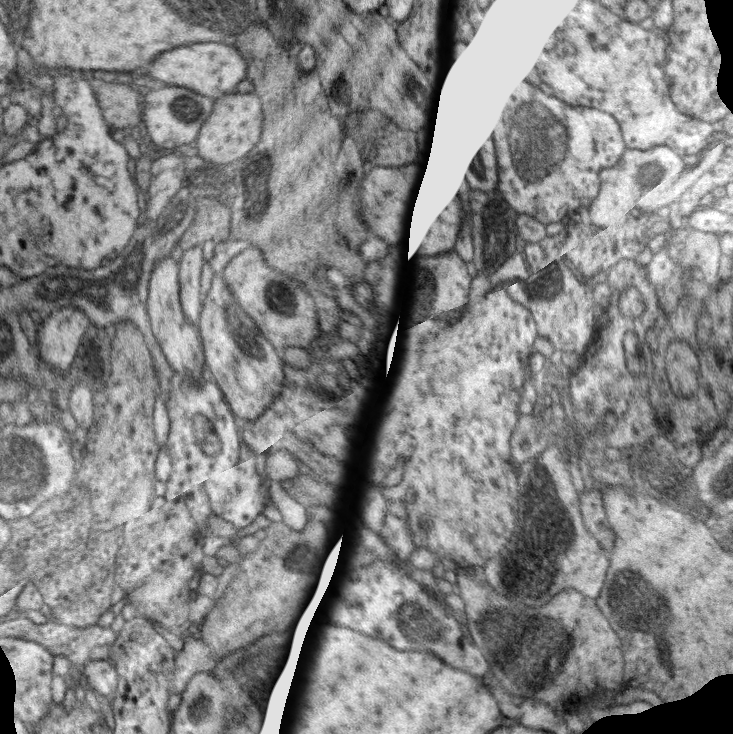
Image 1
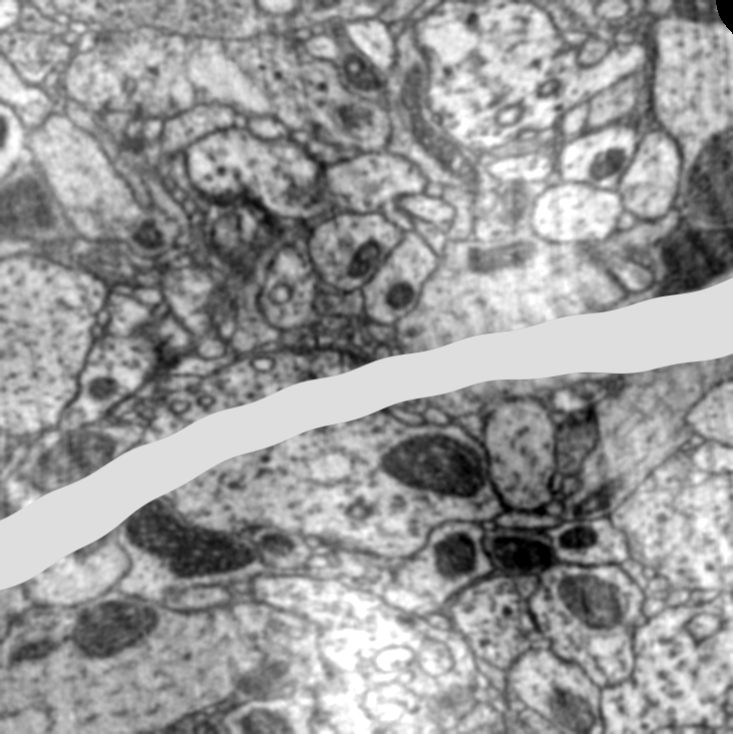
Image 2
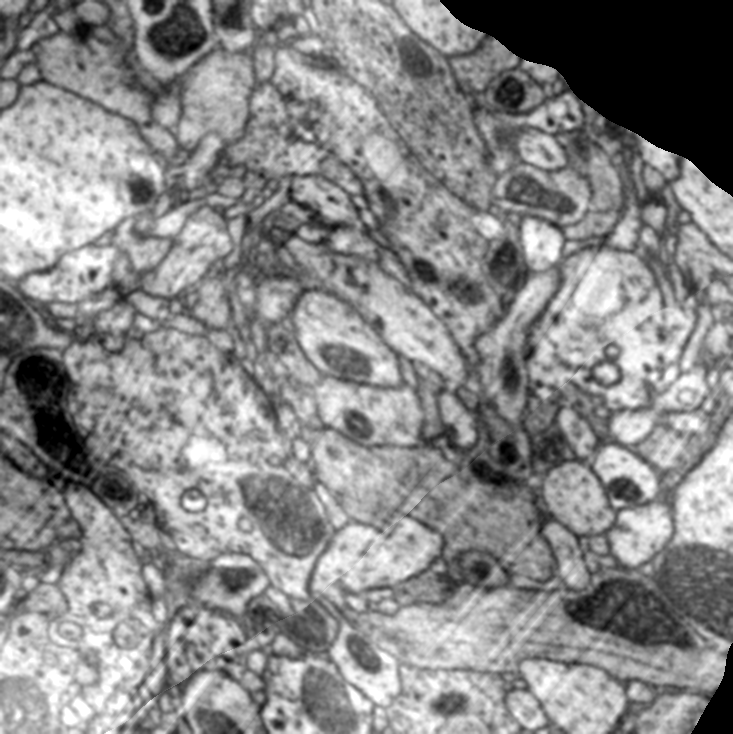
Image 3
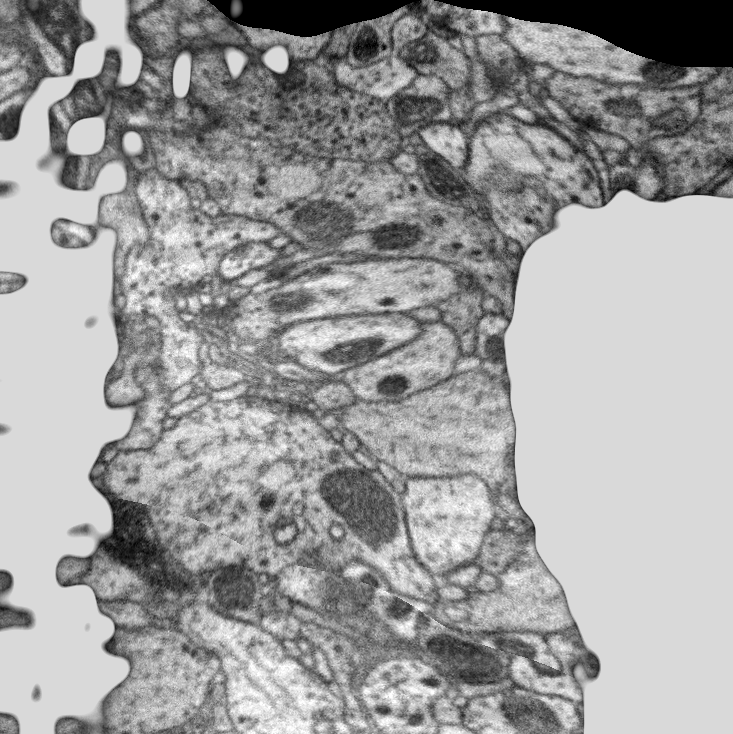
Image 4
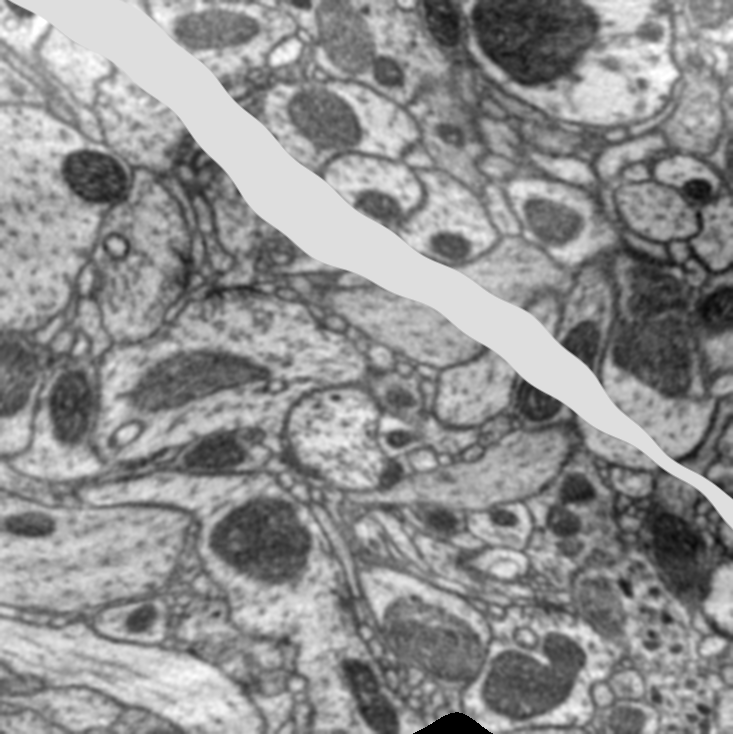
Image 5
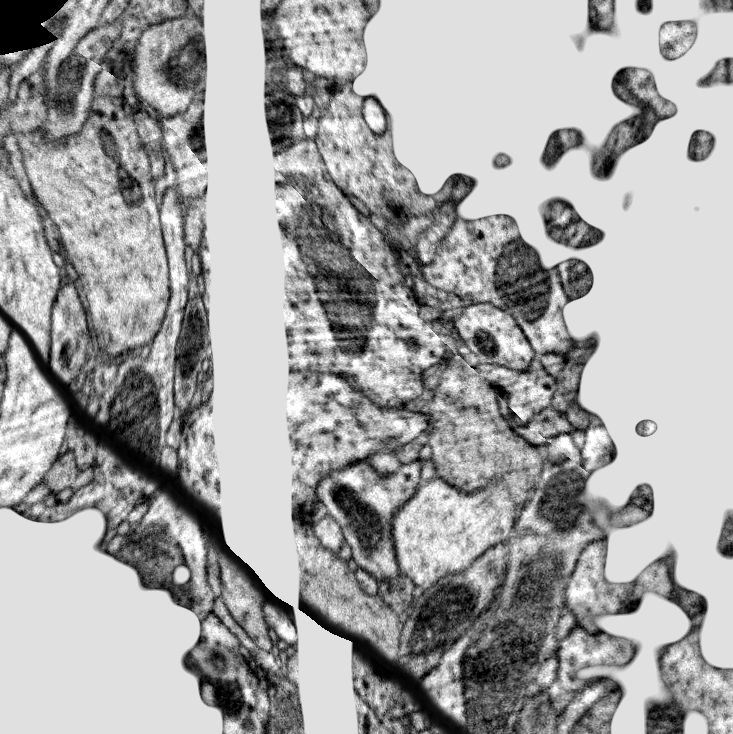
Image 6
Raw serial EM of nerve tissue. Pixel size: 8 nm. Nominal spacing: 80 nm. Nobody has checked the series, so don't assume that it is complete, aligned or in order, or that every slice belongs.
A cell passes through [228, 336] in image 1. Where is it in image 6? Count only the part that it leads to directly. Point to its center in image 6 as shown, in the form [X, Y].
[490, 332]

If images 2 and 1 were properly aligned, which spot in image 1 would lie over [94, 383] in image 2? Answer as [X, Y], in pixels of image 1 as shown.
[408, 633]

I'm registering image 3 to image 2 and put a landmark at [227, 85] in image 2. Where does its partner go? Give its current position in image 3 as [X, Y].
[385, 181]

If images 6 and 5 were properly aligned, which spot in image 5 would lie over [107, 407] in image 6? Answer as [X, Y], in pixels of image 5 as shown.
[211, 572]

